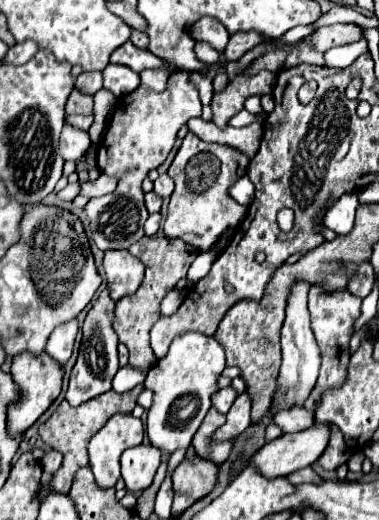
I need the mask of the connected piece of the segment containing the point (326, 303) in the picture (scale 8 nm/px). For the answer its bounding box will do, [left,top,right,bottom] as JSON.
[305,285,361,413]

